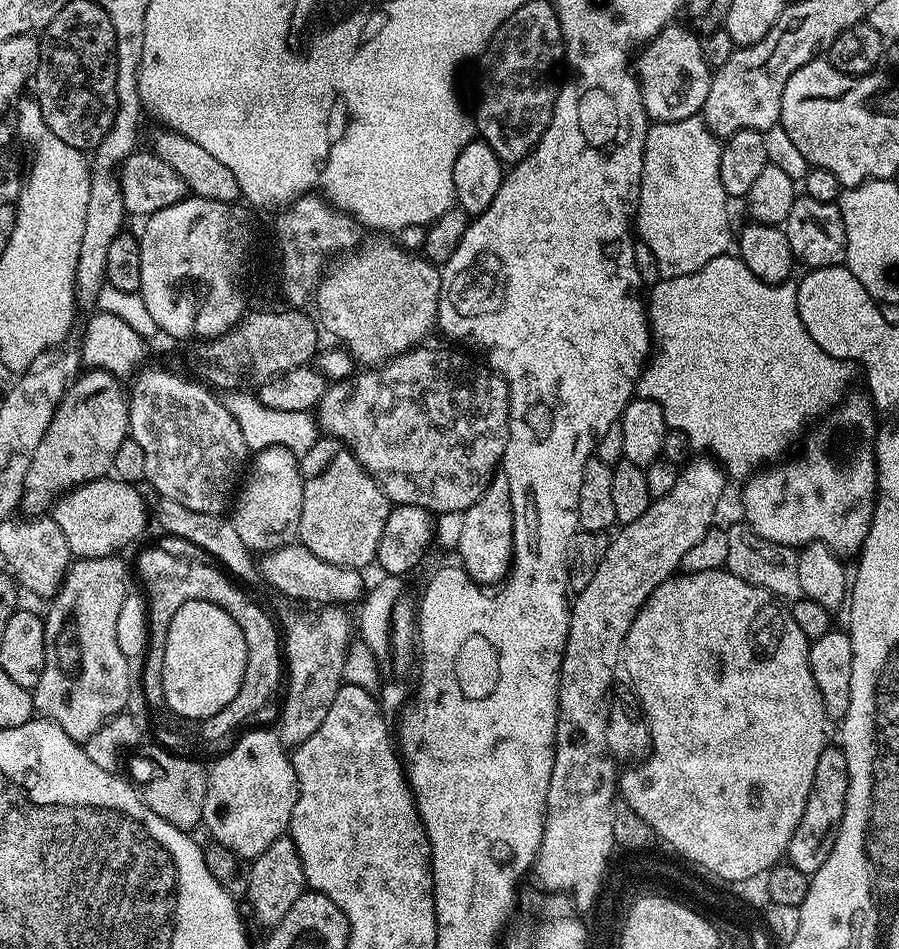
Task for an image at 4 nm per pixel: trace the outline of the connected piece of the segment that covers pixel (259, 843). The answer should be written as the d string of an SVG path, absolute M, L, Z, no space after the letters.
M264 728L248 732L225 756L217 758L216 765L208 768L203 827L208 827L212 835L209 837L215 843L226 846L235 856L251 862L258 854L262 854L262 850L266 850L266 846L270 846L270 842L289 831L299 793L298 774L292 765L289 749L280 741L279 735L275 731L267 732Z

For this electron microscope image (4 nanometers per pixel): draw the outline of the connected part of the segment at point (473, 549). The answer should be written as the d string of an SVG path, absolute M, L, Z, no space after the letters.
M497 474L488 483L480 500L459 517L460 533L456 536L456 548L460 551L465 570L477 580L473 580L477 585L499 585L509 575L512 566L512 513L510 482L503 474Z

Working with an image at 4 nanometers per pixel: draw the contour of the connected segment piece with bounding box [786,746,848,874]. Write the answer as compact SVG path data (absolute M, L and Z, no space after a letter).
M826 746L822 754L818 754L818 767L814 769L814 782L810 786L810 794L806 798L806 810L794 830L788 843L787 863L798 870L809 874L818 870L822 862L830 854L836 841L836 831L840 828L842 814L846 810L846 794L848 793L848 763L843 748Z

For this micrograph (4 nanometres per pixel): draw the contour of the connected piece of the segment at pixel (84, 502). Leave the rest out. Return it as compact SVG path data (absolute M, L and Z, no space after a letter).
M92 480L65 492L54 505L54 519L62 528L71 555L76 558L115 556L132 544L148 524L148 508L144 496L124 480Z

